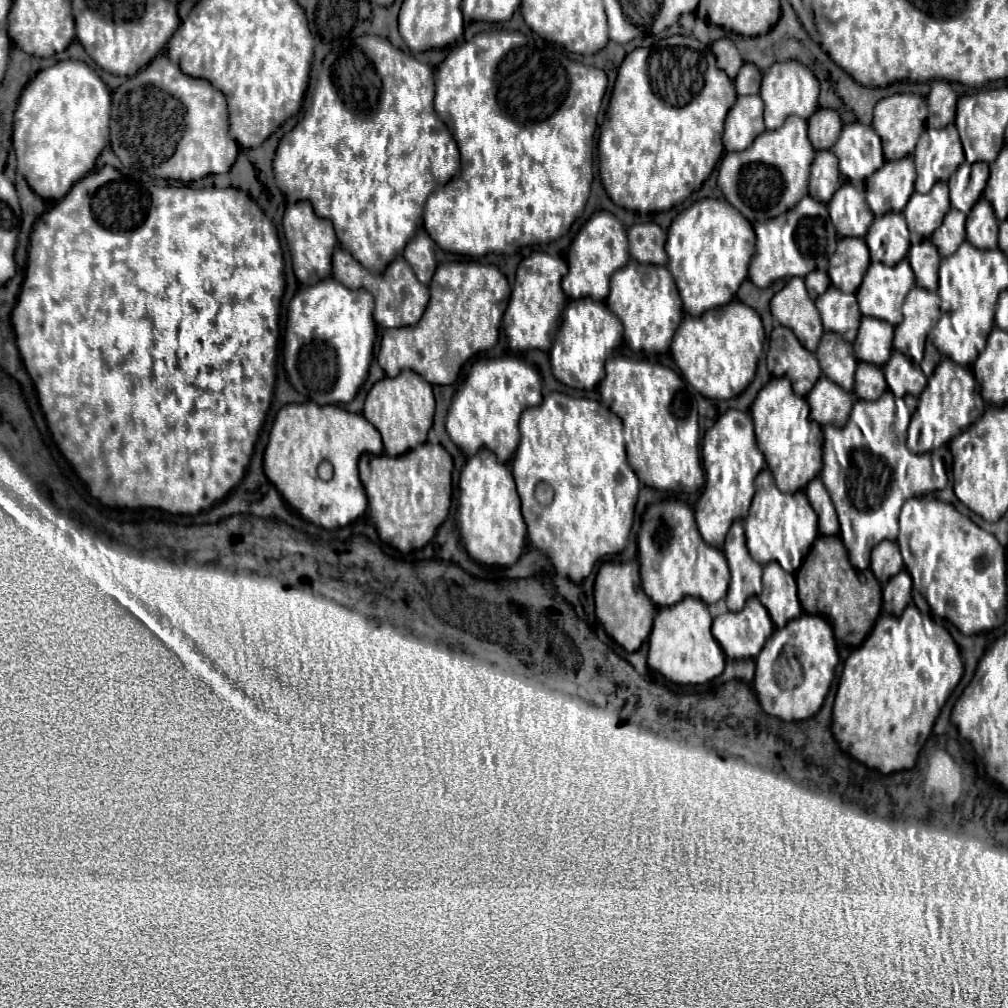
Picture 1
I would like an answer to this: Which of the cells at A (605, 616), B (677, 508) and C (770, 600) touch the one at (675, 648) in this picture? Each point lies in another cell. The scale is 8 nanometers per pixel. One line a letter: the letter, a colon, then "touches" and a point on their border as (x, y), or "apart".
A: touches (652, 625)
B: touches (683, 599)
C: apart

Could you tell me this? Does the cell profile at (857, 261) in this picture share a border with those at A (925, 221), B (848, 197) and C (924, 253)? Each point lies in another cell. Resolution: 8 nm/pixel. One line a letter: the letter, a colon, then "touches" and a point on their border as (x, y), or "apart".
A: apart
B: touches (851, 236)
C: apart

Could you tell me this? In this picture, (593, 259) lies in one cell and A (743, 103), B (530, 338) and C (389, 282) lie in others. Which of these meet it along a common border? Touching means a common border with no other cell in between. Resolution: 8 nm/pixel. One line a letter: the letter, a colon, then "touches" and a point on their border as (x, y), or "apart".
A: apart
B: touches (563, 277)
C: apart

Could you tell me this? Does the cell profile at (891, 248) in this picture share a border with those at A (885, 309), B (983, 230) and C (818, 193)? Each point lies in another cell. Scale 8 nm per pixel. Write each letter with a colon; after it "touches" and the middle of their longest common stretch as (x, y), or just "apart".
A: touches (888, 264)
B: apart
C: apart

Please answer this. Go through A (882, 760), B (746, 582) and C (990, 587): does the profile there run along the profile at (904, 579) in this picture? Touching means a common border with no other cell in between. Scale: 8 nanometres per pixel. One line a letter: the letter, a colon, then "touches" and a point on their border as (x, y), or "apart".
A: touches (896, 615)
B: apart
C: touches (909, 576)

